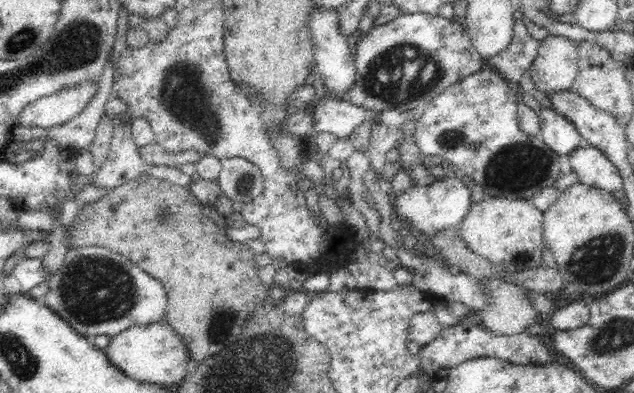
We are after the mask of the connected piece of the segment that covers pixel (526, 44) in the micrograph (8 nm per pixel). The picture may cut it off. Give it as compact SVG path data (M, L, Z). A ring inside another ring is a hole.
M519 18L515 21L509 46L498 55L489 58L486 64L496 70L507 82L517 87L524 72L532 65L538 46L539 41L530 36L526 21Z

